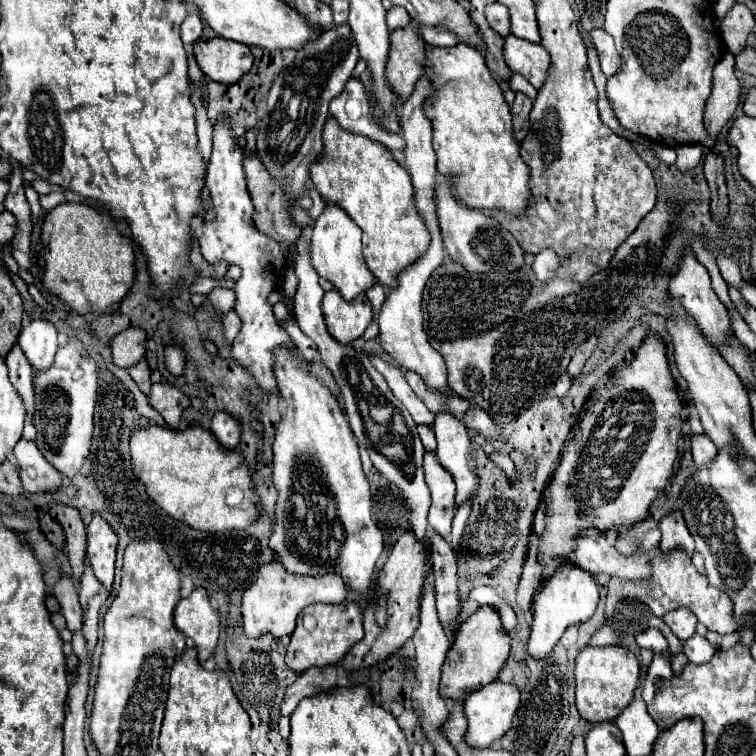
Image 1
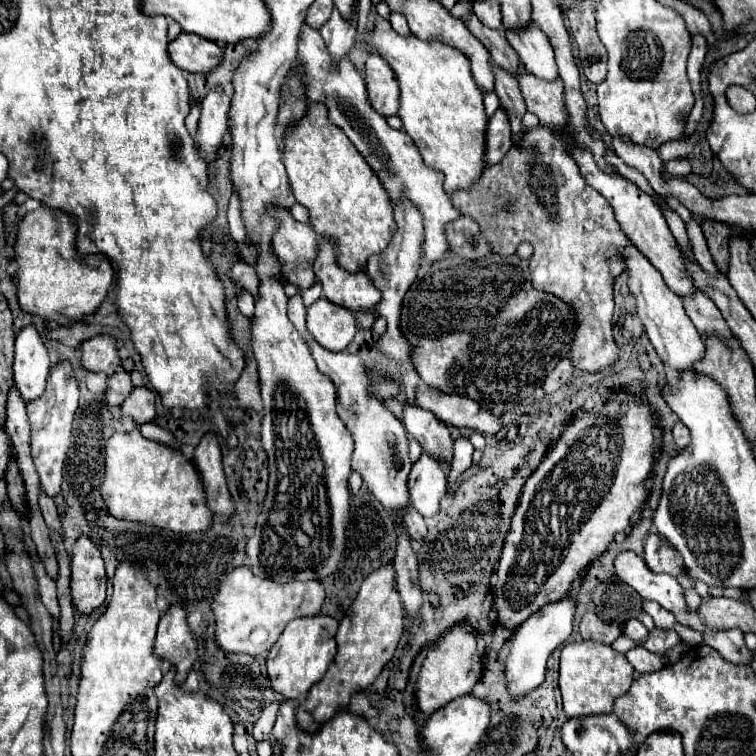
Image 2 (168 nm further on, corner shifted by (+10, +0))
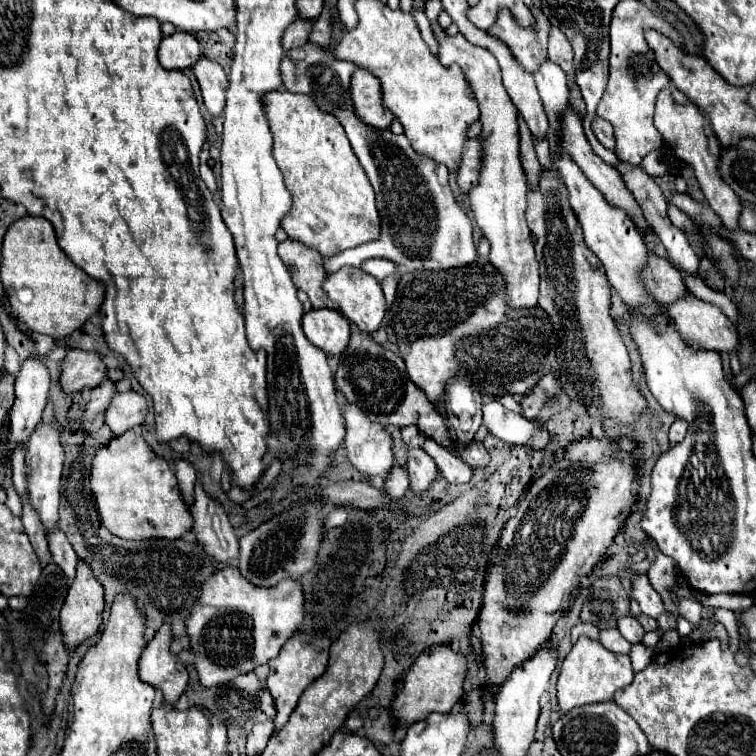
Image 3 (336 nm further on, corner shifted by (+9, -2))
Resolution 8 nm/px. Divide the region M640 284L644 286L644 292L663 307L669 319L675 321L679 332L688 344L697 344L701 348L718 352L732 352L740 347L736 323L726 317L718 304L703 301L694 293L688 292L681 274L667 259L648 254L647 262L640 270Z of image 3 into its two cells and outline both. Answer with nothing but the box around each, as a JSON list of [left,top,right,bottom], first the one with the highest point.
[[640,254,688,307],[663,292,740,352]]

